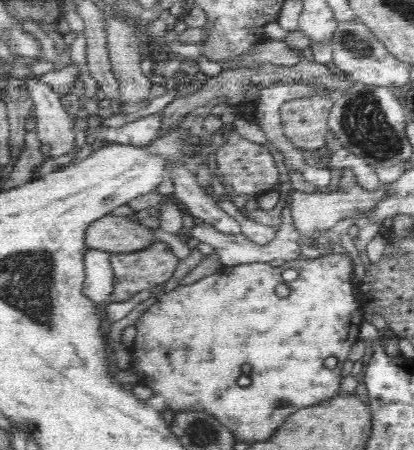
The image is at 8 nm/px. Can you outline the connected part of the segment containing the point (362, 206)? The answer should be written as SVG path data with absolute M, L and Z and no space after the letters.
M381 183L374 191L364 190L358 184L352 186L348 191L336 190L334 193L329 194L320 191L304 193L294 190L290 196L289 206L295 228L303 238L311 239L316 232L331 229L344 218L351 218L357 212L362 214L369 212L387 196L387 190L389 190L389 187L385 183Z

